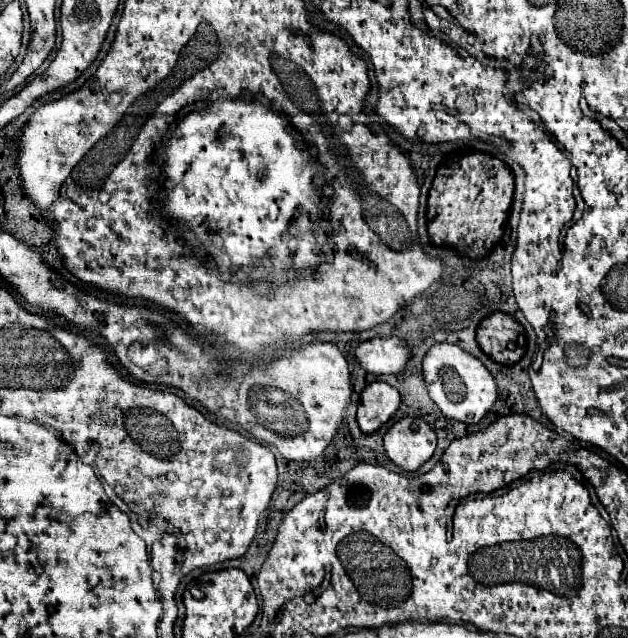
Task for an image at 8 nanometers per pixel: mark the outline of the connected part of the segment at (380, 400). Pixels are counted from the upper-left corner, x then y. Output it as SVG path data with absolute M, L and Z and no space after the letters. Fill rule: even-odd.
M371 382L363 388L359 408L357 408L357 424L365 434L379 430L391 414L399 408L401 396L399 392L383 382Z

